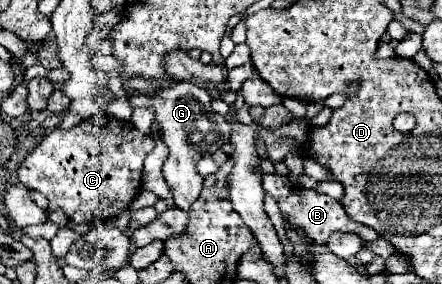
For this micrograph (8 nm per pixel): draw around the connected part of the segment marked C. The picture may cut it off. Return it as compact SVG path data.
M99 115L81 121L69 131L53 129L49 135L41 139L41 143L25 157L19 165L17 175L19 181L25 183L29 189L43 193L49 199L49 213L55 209L65 211L65 215L75 223L95 223L107 221L117 213L125 211L129 203L141 193L141 175L143 175L143 161L147 153L155 147L153 137L143 135L139 129L133 129L131 123L119 121L109 115Z

